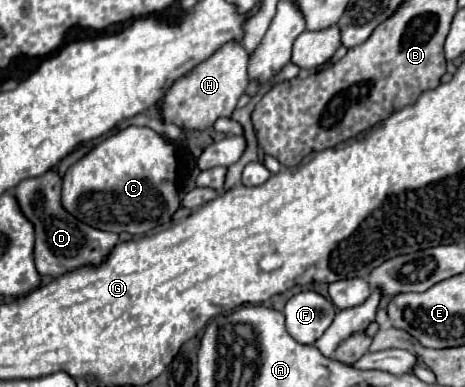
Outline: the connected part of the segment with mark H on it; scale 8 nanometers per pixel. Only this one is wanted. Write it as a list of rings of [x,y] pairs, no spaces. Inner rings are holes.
[[[227,43],[215,51],[207,61],[199,63],[189,75],[181,77],[165,95],[159,105],[159,117],[165,123],[173,123],[181,129],[203,131],[213,127],[219,117],[231,117],[239,97],[245,93],[247,77],[247,51],[239,43]]]

